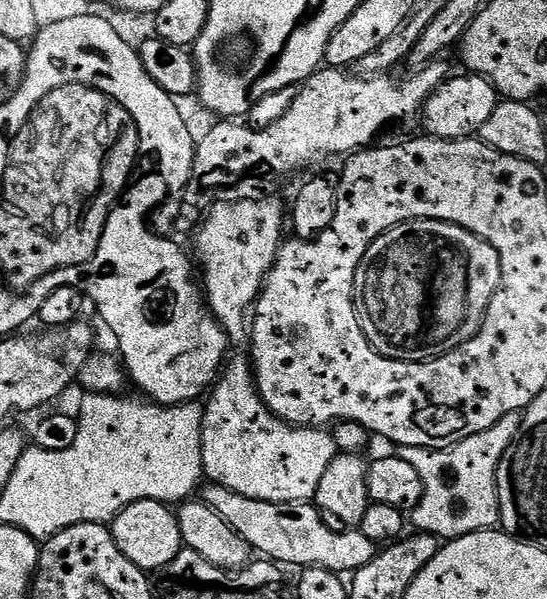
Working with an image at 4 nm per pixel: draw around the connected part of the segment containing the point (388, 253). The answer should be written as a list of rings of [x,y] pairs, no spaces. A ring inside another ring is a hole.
[[[409,220],[376,238],[364,254],[354,283],[356,314],[379,354],[388,360],[421,364],[448,354],[478,333],[501,277],[500,254],[476,234],[443,220]]]

